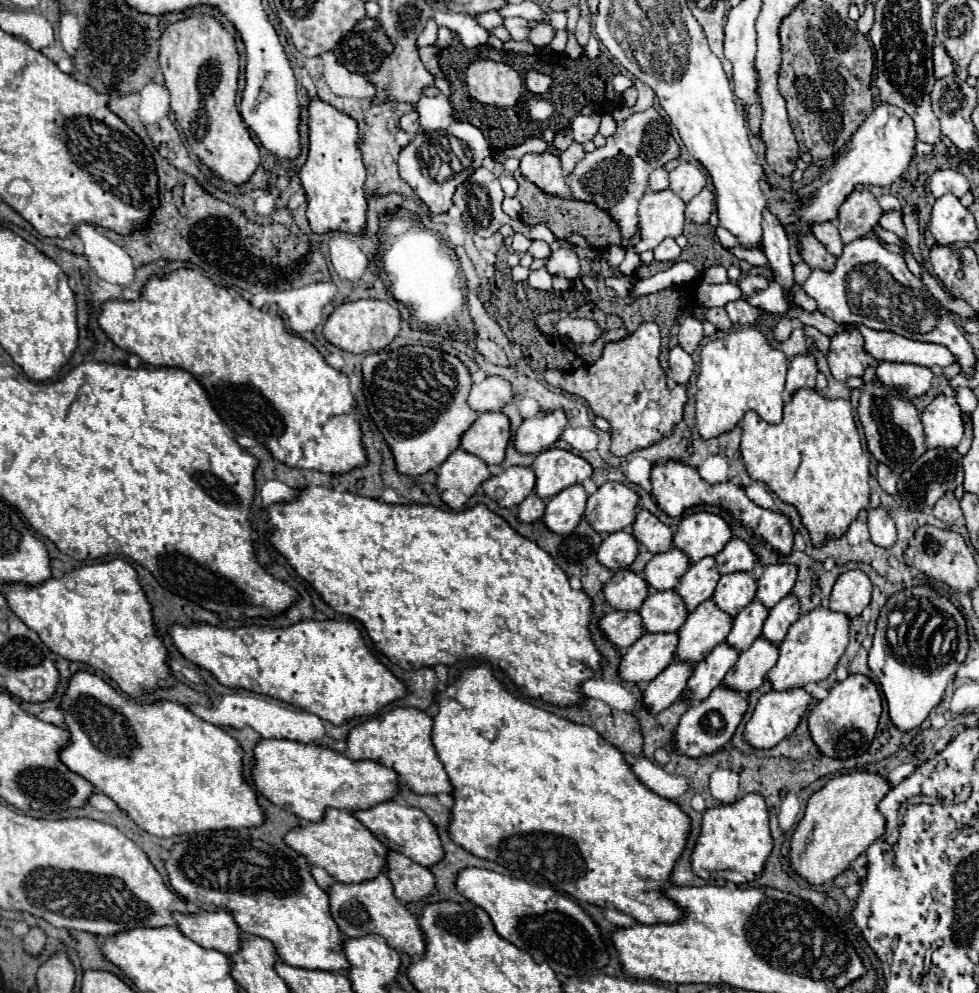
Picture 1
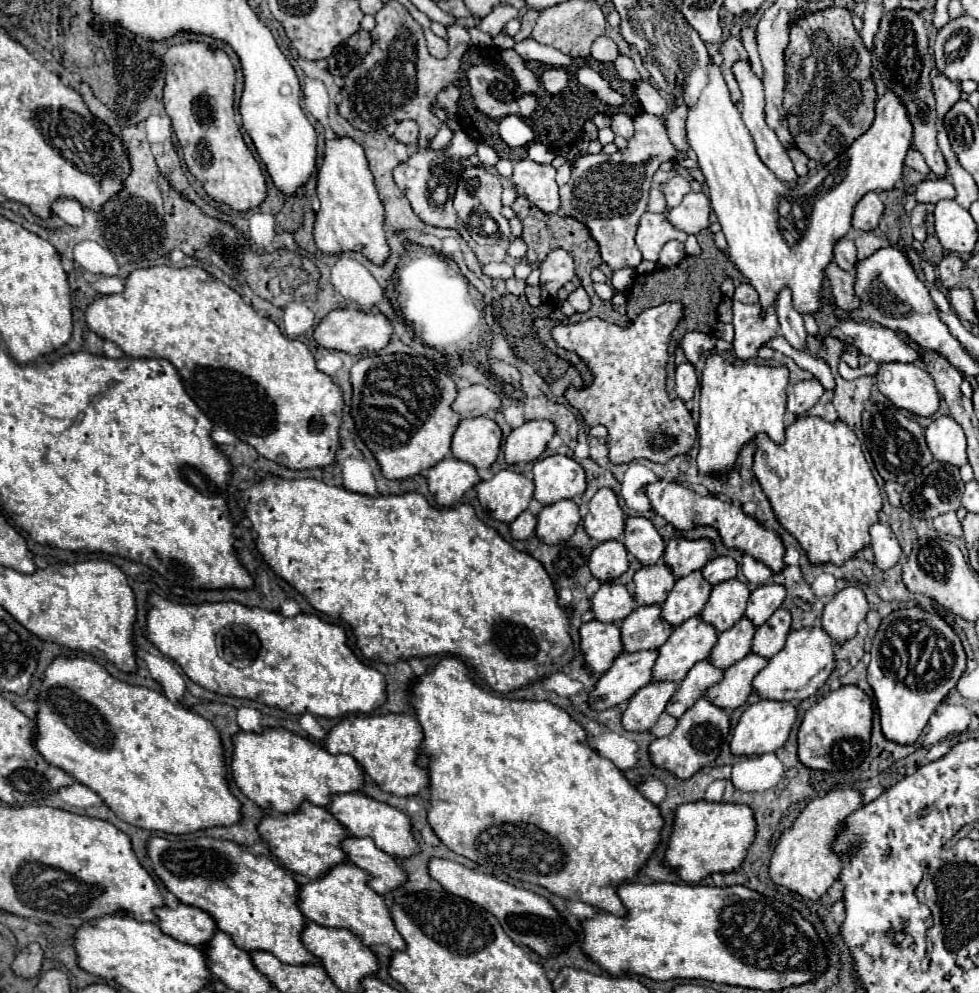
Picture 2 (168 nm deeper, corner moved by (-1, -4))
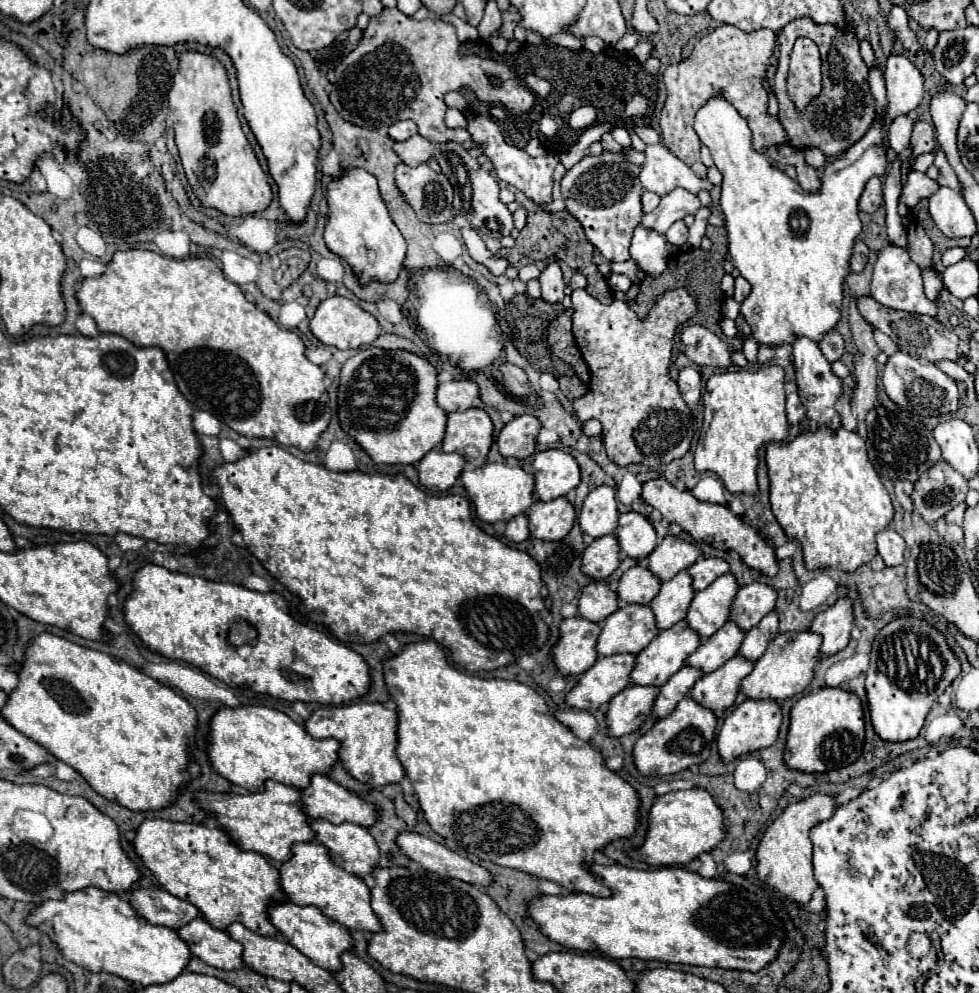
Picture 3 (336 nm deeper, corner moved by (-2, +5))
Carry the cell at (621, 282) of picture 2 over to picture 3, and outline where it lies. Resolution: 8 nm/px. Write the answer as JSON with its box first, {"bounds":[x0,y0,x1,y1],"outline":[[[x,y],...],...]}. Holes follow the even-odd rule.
{"bounds":[607,273,631,291],"outline":[[[611,273],[607,277],[607,283],[611,291],[627,291],[631,287],[631,279],[627,275],[617,275],[617,273]]]}

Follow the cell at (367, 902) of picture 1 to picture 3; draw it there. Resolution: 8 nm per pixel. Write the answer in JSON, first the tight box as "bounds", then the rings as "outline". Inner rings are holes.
{"bounds":[279,841,383,933],"outline":[[[311,841],[293,845],[293,857],[281,865],[279,873],[281,873],[281,887],[285,895],[291,899],[291,903],[315,905],[327,917],[331,917],[333,921],[341,923],[347,929],[371,931],[371,933],[383,931],[379,917],[371,909],[371,889],[365,885],[361,877],[343,871],[343,867],[335,867],[335,863],[331,863],[331,857],[327,855],[327,847],[323,847],[321,843]]]}

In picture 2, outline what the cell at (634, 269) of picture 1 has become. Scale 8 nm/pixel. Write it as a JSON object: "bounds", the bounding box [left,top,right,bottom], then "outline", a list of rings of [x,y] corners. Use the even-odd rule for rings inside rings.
{"bounds":[558,114,688,272],"outline":[[[642,114],[638,118],[634,118],[634,128],[636,128],[636,134],[634,138],[628,140],[628,148],[626,150],[618,150],[616,154],[588,154],[588,156],[580,156],[576,158],[576,148],[562,148],[558,154],[564,156],[568,162],[574,162],[574,168],[572,168],[572,178],[560,188],[560,202],[562,202],[562,210],[566,216],[572,216],[576,218],[578,222],[582,222],[588,230],[590,230],[590,236],[598,242],[600,246],[600,256],[602,256],[602,262],[614,272],[614,270],[620,270],[620,268],[636,268],[640,262],[642,262],[642,254],[638,252],[638,246],[634,242],[634,236],[636,236],[636,228],[638,228],[638,222],[640,222],[640,216],[646,212],[646,202],[648,202],[648,190],[650,190],[650,180],[652,180],[652,174],[658,170],[658,166],[662,162],[672,162],[672,160],[678,160],[680,164],[686,166],[688,158],[682,160],[676,152],[676,148],[672,146],[672,142],[668,140],[666,136],[666,128],[664,128],[664,122],[654,116],[654,114]]]}

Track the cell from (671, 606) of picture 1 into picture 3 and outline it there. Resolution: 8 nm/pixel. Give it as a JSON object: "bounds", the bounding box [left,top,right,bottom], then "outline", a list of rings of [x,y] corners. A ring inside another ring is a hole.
{"bounds":[597,603,659,655],"outline":[[[623,603],[603,621],[597,651],[599,655],[639,653],[657,637],[657,633],[659,629],[655,623],[655,613],[649,605]]]}

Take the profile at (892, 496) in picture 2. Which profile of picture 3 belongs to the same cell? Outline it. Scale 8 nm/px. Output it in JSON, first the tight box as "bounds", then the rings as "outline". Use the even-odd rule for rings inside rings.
{"bounds":[895,479,913,511],"outline":[[[905,479],[895,481],[895,497],[897,497],[897,501],[901,503],[901,507],[903,507],[905,511],[911,511],[911,509],[913,509],[913,503],[911,503],[911,499],[909,499],[911,489],[913,489],[913,483],[911,483],[911,481],[905,481]]]}

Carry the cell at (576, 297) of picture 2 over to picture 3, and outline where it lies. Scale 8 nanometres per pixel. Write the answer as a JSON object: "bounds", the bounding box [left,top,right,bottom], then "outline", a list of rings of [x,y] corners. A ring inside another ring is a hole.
{"bounds":[573,289,697,467],"outline":[[[575,289],[573,299],[573,337],[581,349],[585,363],[589,365],[591,381],[583,397],[573,399],[573,409],[579,421],[599,419],[603,425],[603,441],[609,459],[617,465],[645,463],[647,467],[661,467],[673,459],[683,457],[693,439],[693,415],[687,403],[681,399],[677,383],[669,377],[673,335],[681,323],[685,323],[695,311],[697,303],[685,289],[673,289],[655,299],[649,315],[639,319],[637,313],[625,301],[613,301],[611,305],[599,303],[585,289]]]}

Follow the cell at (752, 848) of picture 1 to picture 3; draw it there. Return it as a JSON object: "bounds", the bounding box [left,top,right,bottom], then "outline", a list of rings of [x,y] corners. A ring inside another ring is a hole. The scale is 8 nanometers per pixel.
{"bounds":[629,787,727,867],"outline":[[[697,787],[689,791],[671,791],[657,797],[649,813],[649,831],[645,843],[629,855],[655,867],[675,867],[697,859],[705,851],[713,851],[727,837],[723,809],[709,791]]]}

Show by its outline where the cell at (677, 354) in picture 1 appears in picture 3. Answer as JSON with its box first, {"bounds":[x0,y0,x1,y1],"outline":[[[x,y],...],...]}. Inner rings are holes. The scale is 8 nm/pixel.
{"bounds":[677,367,701,409],"outline":[[[683,367],[679,371],[677,385],[679,385],[679,391],[681,391],[683,401],[691,409],[695,409],[697,403],[699,403],[699,397],[701,397],[701,375],[699,375],[699,371],[693,369],[693,367]]]}

